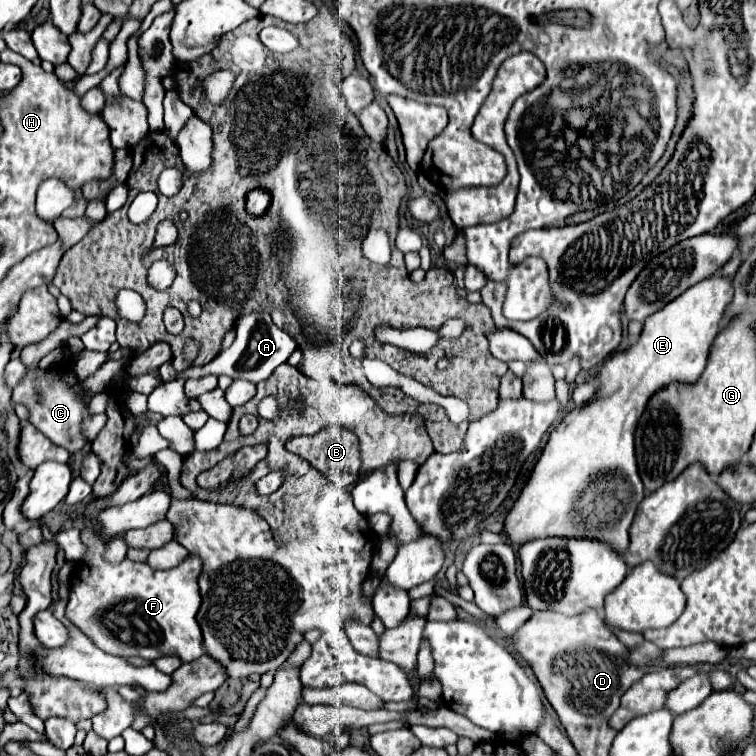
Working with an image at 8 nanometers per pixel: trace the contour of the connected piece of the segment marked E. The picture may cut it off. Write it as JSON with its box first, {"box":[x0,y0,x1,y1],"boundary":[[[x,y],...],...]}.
{"box":[502,276,734,556],"boundary":[[[710,276],[710,280],[702,280],[702,284],[696,284],[694,288],[690,288],[690,292],[684,292],[682,296],[678,296],[678,300],[672,300],[670,304],[666,304],[666,308],[650,316],[636,344],[616,352],[612,358],[604,362],[604,366],[598,370],[600,384],[596,396],[588,404],[576,406],[572,412],[568,412],[562,418],[558,426],[552,428],[550,438],[530,474],[530,480],[526,482],[518,500],[506,514],[502,534],[512,544],[526,544],[530,540],[552,538],[552,536],[588,538],[588,540],[600,540],[608,544],[620,556],[626,552],[628,528],[634,520],[638,504],[644,500],[644,486],[638,476],[636,456],[634,456],[636,424],[646,408],[646,402],[658,390],[674,382],[680,384],[698,382],[708,360],[708,350],[720,332],[722,318],[726,306],[732,300],[732,294],[734,288],[730,288],[730,278]]]}

